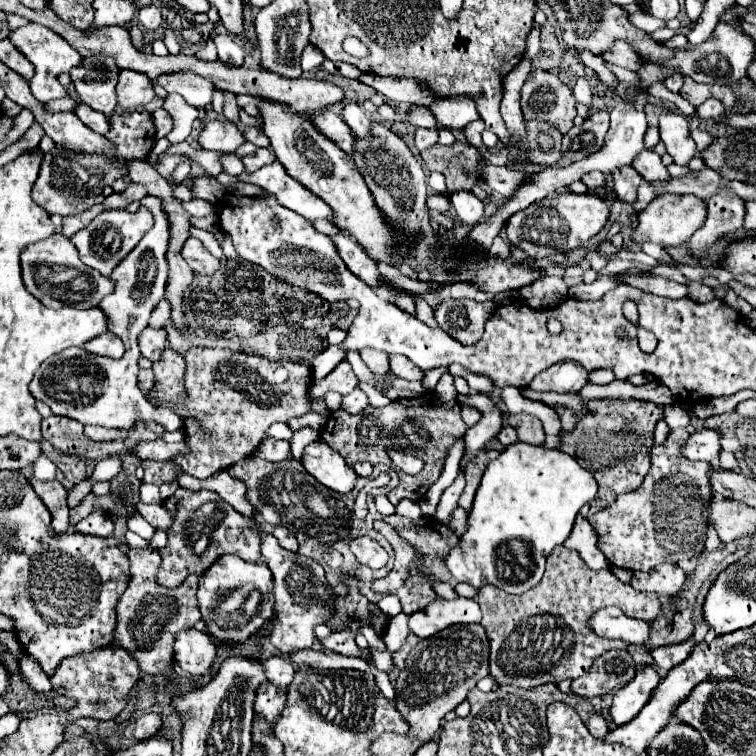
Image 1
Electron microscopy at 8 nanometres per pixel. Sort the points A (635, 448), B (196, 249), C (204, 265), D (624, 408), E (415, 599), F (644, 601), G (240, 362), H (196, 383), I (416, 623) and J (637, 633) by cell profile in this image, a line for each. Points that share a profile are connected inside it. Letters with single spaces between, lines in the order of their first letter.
A D
B C
E
F
G H
I
J

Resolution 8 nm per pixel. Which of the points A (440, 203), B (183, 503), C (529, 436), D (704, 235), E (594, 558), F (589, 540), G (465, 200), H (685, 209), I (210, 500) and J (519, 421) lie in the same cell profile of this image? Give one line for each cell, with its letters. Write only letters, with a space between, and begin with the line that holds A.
A
B I
C J
D
E F
G
H

